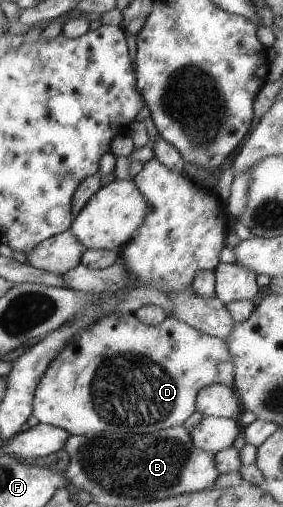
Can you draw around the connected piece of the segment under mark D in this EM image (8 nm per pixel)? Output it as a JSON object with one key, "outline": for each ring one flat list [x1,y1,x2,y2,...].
{"outline":[[113,312,106,316,101,316,94,324,79,330,74,336,70,337,69,341,63,346,63,349,53,356,53,359,47,364,46,370,35,386,30,414,37,419,38,423,52,425,66,431,70,435,81,435,84,433,148,434,173,426,181,426,183,421,193,411,196,411,196,395,202,387,211,384,221,384,232,389,233,378,233,362,229,357,223,338,201,333,173,316,167,316,157,325,150,326,140,322,134,313,122,314]]}

